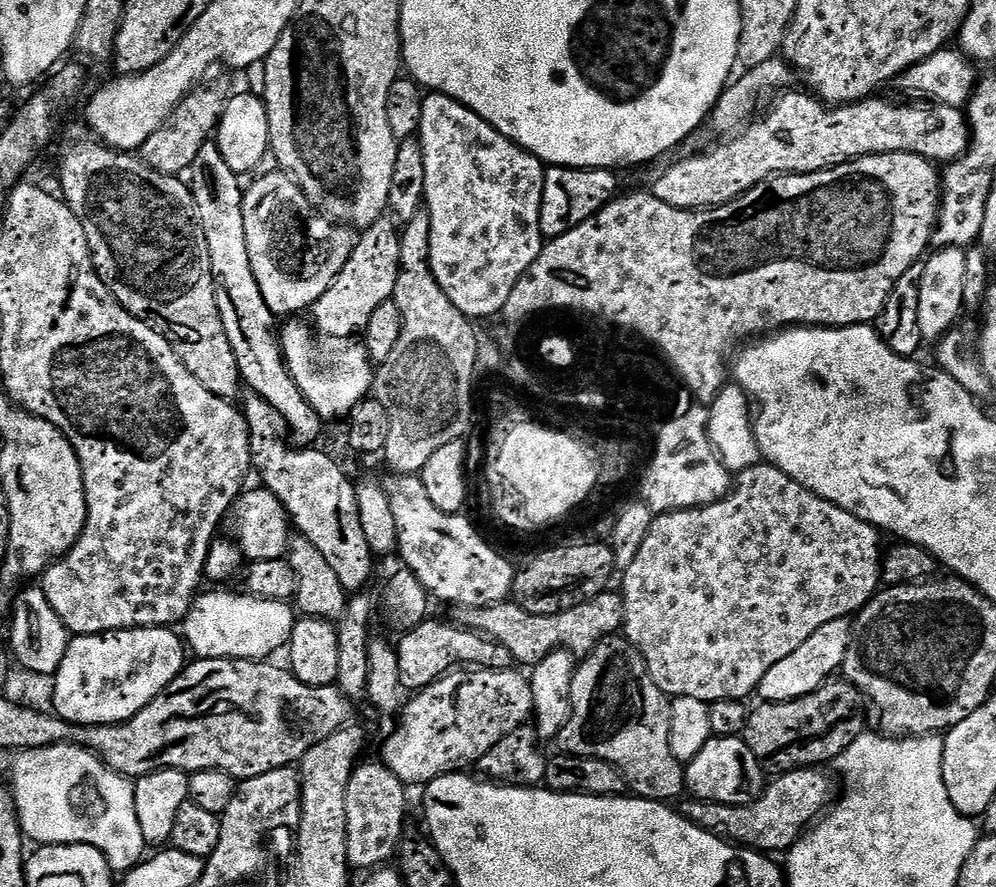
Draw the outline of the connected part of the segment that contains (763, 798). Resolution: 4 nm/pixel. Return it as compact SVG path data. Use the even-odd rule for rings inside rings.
M809 766L794 768L769 779L763 794L749 804L723 804L688 798L684 805L679 805L678 811L702 830L712 832L719 840L726 840L729 844L742 848L751 848L754 852L784 854L825 815L833 799L831 796L831 778L819 767Z

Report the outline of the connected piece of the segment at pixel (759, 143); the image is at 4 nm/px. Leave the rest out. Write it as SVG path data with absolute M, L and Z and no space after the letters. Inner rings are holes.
M785 91L764 117L753 119L739 134L717 143L717 148L674 161L650 185L652 195L662 198L666 206L699 212L734 202L773 176L821 172L863 156L905 152L947 166L964 155L972 142L967 115L954 106L935 102L891 104L876 100L880 98L829 106L807 91L792 91Z

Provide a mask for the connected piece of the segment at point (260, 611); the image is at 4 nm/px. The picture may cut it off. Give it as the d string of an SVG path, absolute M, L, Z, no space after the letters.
M203 591L197 595L195 602L192 604L192 608L188 611L187 617L184 621L182 621L182 629L184 628L184 632L182 631L185 643L189 646L189 649L192 650L192 653L197 659L206 659L206 660L266 660L269 659L270 656L274 652L280 651L287 647L288 640L292 636L293 627L296 625L297 615L293 605L283 600L272 600L272 599L258 599L255 596L249 596L247 594L241 594L238 596L232 592L207 592Z

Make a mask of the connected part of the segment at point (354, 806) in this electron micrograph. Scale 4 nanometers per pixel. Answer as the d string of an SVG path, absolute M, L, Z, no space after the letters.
M376 762L376 764L364 764L361 763L357 767L356 771L353 772L350 778L350 786L346 786L346 834L348 835L348 863L353 869L356 868L368 868L364 870L375 870L381 866L387 865L388 860L397 855L398 849L400 847L401 840L404 839L406 835L406 829L404 829L404 815L408 812L408 796L406 793L406 786L401 782L401 780L396 777L382 762Z

